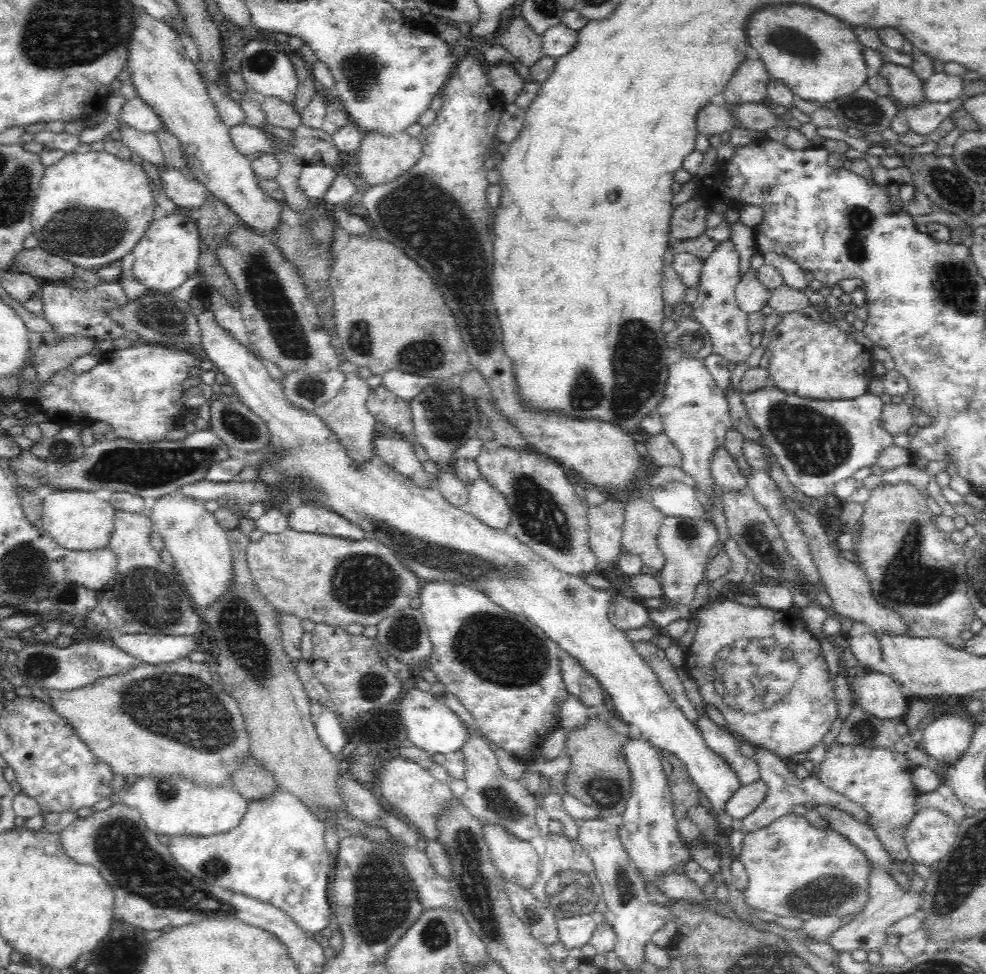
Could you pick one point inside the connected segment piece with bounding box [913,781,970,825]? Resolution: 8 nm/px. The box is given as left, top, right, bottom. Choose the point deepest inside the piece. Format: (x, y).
(943, 798)

